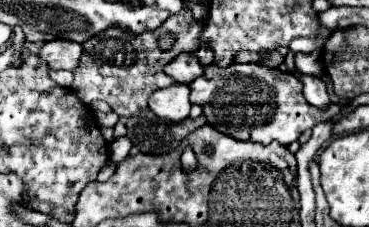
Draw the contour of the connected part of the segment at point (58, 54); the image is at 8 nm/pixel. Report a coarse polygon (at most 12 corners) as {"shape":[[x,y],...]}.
{"shape":[[72,40],[46,42],[40,58],[52,70],[74,72],[82,46]]}

